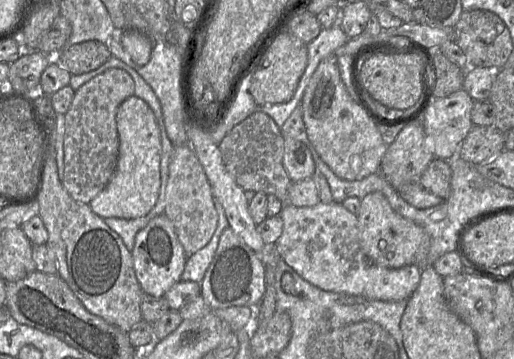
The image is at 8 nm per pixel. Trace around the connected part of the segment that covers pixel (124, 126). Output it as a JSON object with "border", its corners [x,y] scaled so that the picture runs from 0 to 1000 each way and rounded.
{"border":[[[270,270],[243,276],[226,315],[230,446],[206,521],[173,565],[177,585],[202,607],[265,610],[302,574],[311,529],[313,382],[298,309]]]}

